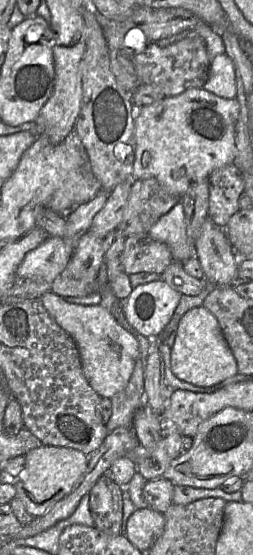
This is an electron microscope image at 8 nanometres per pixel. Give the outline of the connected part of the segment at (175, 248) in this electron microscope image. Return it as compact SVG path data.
M178 202L168 213L150 228L148 234L155 240L165 243L173 260L184 262L196 257L195 242L187 236L182 202Z

